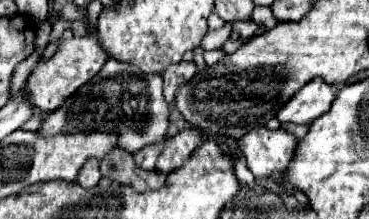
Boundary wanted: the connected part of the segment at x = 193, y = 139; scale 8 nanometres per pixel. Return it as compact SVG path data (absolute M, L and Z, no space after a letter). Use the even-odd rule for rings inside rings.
M189 128L173 138L169 138L163 146L163 152L159 154L159 160L155 164L155 170L161 174L169 174L173 168L183 166L183 162L193 154L193 150L201 144L201 130Z

